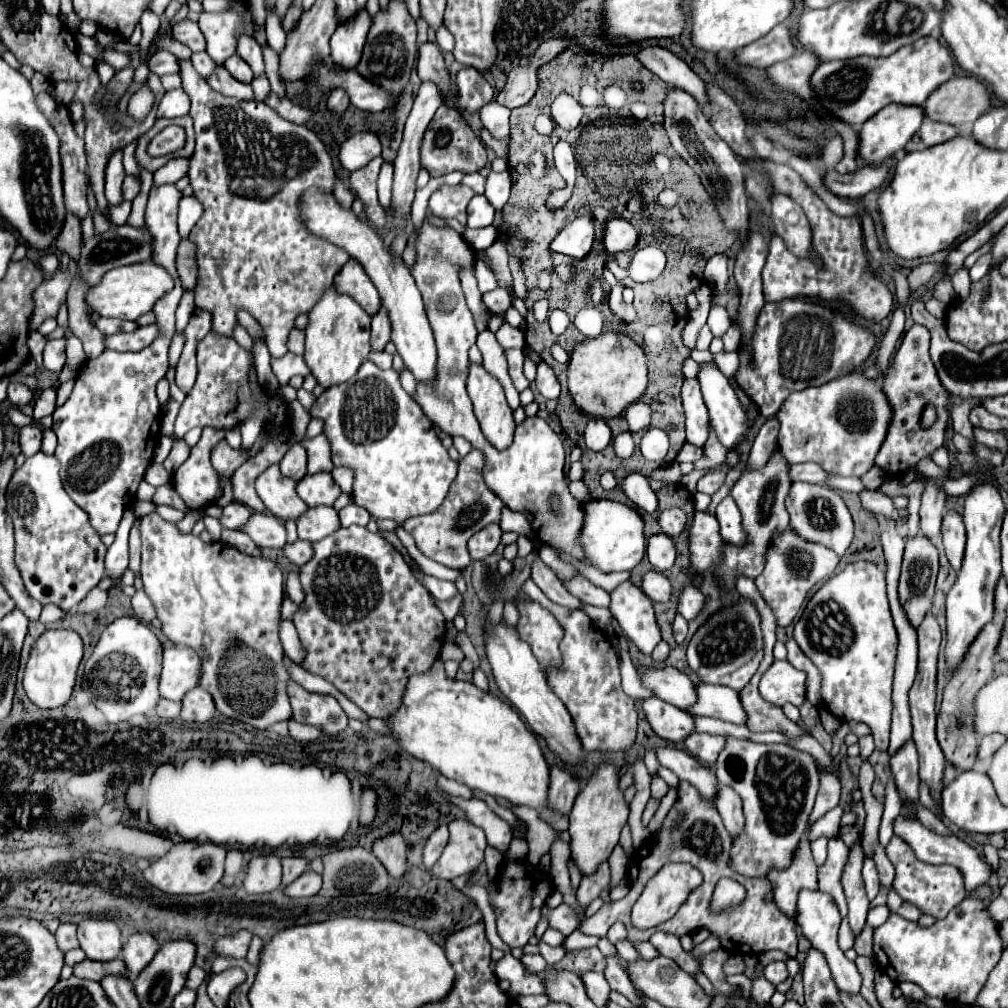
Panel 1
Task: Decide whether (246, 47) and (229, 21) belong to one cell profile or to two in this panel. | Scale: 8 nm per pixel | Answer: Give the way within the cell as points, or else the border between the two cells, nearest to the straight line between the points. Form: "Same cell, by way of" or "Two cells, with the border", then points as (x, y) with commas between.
Two cells, with the border (236, 55), (237, 38), (243, 34), (246, 34), (246, 37), (254, 37)

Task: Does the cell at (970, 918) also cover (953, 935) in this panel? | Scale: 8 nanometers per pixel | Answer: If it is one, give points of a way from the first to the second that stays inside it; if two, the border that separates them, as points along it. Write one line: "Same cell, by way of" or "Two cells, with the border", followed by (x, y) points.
Same cell, by way of (960, 927)

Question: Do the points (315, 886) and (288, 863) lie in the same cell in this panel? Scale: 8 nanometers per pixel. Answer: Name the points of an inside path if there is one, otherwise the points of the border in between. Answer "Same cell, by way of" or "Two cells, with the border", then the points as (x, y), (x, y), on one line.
Two cells, with the border (282, 887), (292, 884), (308, 868)

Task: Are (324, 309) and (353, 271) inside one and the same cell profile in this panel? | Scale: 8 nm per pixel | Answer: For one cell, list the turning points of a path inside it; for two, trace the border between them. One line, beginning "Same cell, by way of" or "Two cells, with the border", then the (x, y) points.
Two cells, with the border (333, 284), (338, 291), (351, 296), (372, 317)

